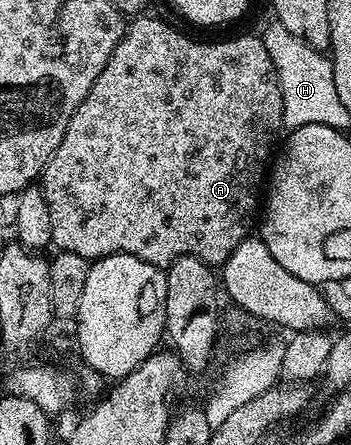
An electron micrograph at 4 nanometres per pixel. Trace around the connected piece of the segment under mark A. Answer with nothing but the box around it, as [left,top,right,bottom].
[39,17,283,268]

